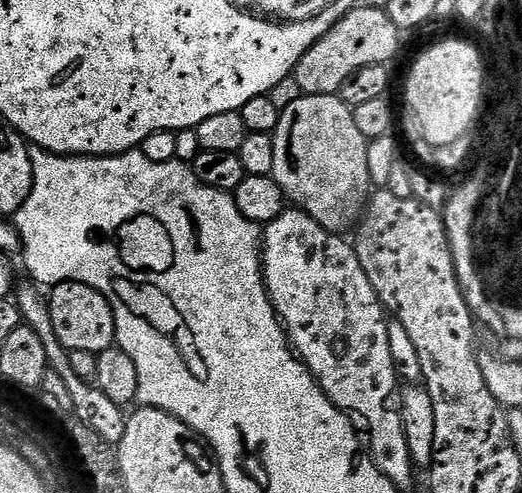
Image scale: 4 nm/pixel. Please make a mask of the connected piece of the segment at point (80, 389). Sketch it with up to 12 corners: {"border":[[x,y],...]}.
{"border":[[17,288],[22,323],[44,344],[73,418],[103,443],[124,437],[127,412],[72,369],[47,296]]}

